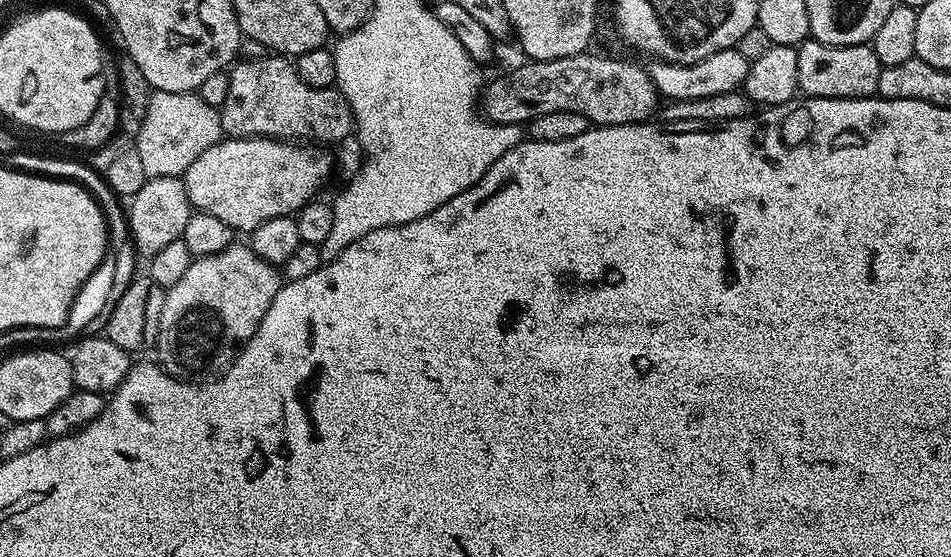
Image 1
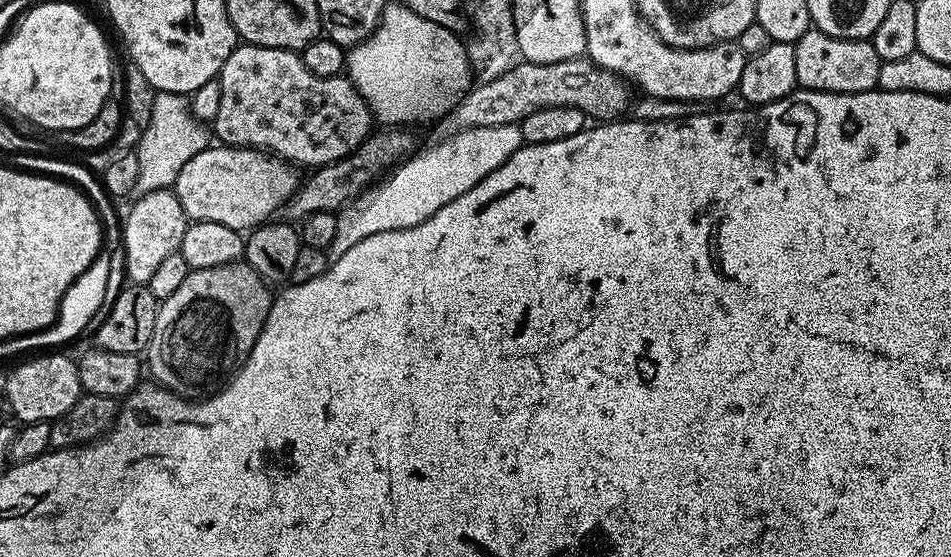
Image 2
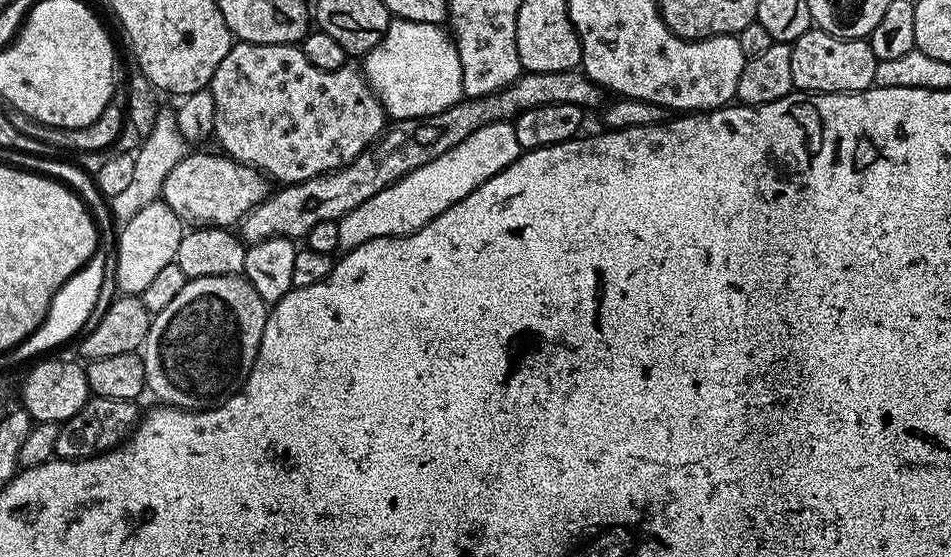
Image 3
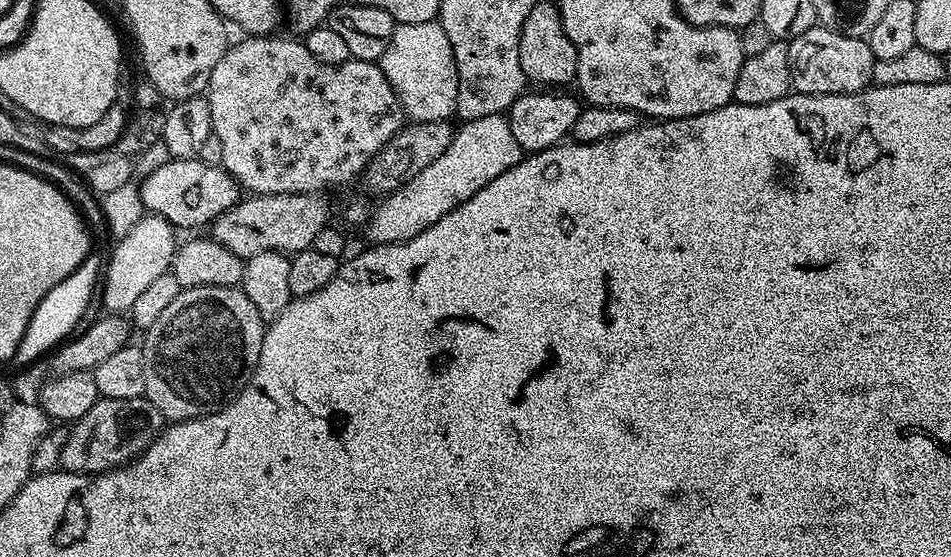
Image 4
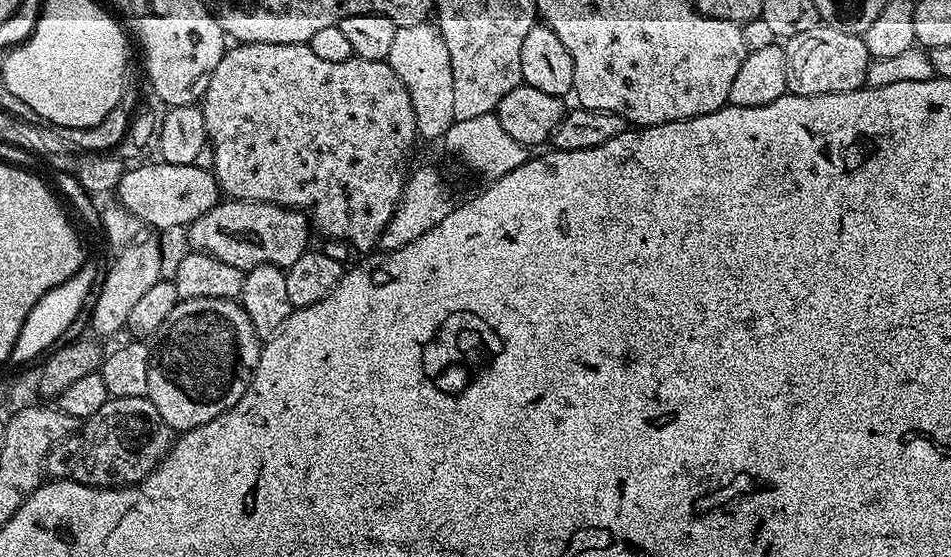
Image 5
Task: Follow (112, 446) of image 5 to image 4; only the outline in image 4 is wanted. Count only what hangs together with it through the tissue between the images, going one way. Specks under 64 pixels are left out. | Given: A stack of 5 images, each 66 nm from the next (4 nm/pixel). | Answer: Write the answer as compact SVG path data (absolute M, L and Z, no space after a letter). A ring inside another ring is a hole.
M144 396L138 398L101 398L68 428L66 446L62 446L60 468L66 472L95 474L123 468L143 454L160 435L166 421Z

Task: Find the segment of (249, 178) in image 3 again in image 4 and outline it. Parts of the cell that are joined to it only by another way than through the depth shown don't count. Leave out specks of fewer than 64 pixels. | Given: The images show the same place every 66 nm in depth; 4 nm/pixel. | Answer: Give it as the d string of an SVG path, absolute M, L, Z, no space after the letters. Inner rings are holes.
M169 158L162 166L158 166L153 172L147 173L143 177L144 181L139 181L140 200L144 203L145 209L153 216L161 216L164 220L169 220L172 227L177 230L183 230L183 228L200 230L203 229L200 228L203 224L204 227L211 225L212 221L217 220L223 212L233 208L242 196L242 189L236 183L235 178L223 166L213 164L207 164L204 158L195 160Z

